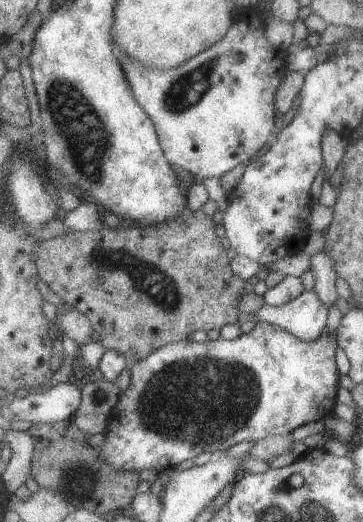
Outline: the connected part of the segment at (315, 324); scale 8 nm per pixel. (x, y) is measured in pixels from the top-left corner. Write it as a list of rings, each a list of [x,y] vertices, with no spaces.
[[[313,290],[280,307],[264,306],[256,316],[258,320],[296,334],[302,341],[313,342],[324,335],[329,326],[330,314],[331,308]]]

